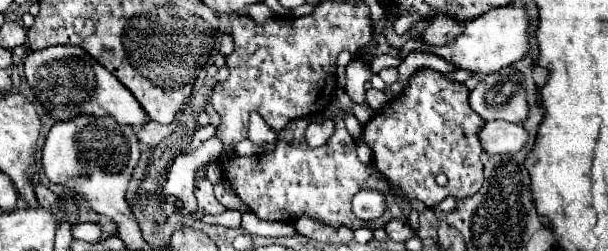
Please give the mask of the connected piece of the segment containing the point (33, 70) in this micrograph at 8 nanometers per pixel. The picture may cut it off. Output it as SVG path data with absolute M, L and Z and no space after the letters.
M50 46L32 52L24 60L26 82L42 102L46 114L54 120L70 120L78 114L94 114L96 118L114 118L122 126L146 126L150 120L132 92L104 66L100 66L90 54L78 46Z

